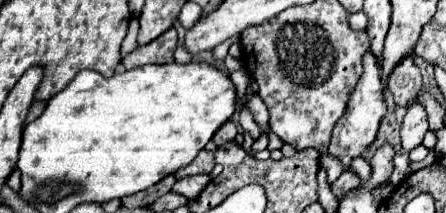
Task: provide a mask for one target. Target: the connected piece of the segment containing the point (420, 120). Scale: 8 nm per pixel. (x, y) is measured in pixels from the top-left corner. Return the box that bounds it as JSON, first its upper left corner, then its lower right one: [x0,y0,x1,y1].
[401,102,429,152]

